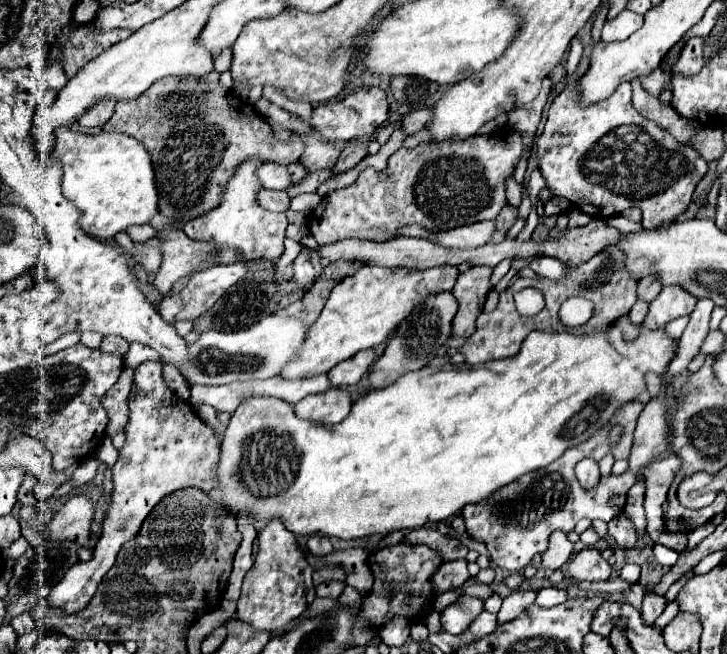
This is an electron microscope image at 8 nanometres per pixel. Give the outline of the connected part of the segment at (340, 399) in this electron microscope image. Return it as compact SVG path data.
M333 389L319 395L307 395L295 405L295 415L321 425L333 425L345 419L351 409L351 397L347 389Z

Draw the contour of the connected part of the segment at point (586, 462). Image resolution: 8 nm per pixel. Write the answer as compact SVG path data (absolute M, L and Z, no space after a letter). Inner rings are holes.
M583 459L575 467L575 475L583 489L593 489L599 483L599 465L593 459Z

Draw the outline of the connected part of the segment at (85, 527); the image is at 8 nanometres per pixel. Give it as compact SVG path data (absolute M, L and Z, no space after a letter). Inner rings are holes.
M79 493L69 497L69 501L61 507L59 513L47 525L49 539L69 539L87 547L90 537L90 526L95 513L95 503L89 495Z

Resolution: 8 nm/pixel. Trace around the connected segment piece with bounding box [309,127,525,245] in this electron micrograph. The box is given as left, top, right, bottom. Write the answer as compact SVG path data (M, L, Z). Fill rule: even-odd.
M511 127L457 143L421 143L415 149L401 147L389 157L383 171L367 167L353 185L323 197L313 211L309 231L313 225L313 237L319 245L341 239L381 243L393 239L407 225L421 225L431 233L441 233L483 219L497 219L507 205L505 181L513 175L523 151L523 135Z

